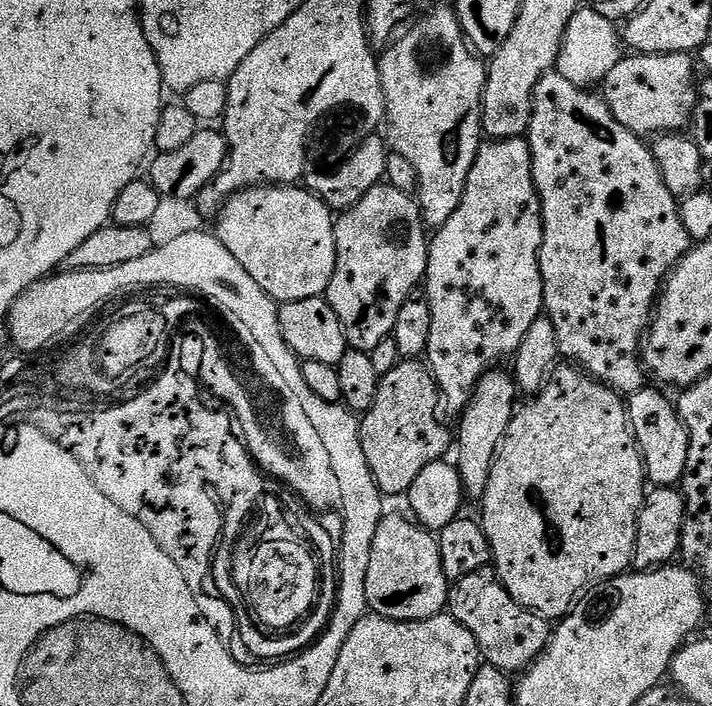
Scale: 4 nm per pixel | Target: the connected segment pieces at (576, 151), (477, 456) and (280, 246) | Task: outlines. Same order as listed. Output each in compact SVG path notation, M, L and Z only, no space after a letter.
M553 70L538 82L536 93L532 99L532 117L528 123L526 139L532 155L532 173L536 183L536 192L540 196L540 209L544 219L544 237L540 247L540 269L542 270L542 290L544 291L544 312L554 326L554 338L558 338L558 350L565 361L585 371L593 380L598 380L608 388L612 388L621 396L633 396L638 390L646 387L646 369L642 359L644 337L652 323L654 309L667 280L669 272L688 252L690 241L686 234L686 226L682 226L680 206L677 197L672 196L660 173L658 162L652 149L641 137L635 136L614 114L595 91L574 86L574 82L566 82L559 72Z
M497 366L480 379L470 402L458 417L460 433L457 431L454 436L454 463L464 483L464 495L468 498L483 497L486 482L490 482L490 470L496 461L496 452L506 434L506 426L510 426L518 407L518 389L513 373L504 370Z
M261 186L237 192L224 205L215 221L214 234L238 258L238 262L266 290L270 299L280 304L302 302L302 298L324 296L336 265L336 220L331 208L304 186Z

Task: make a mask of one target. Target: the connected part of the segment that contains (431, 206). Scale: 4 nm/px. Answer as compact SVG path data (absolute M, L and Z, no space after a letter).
M455 7L432 8L421 18L420 24L414 24L395 41L394 46L383 49L379 57L380 77L384 91L386 125L392 131L391 147L400 152L402 158L407 158L414 170L418 170L418 203L425 225L435 230L450 222L450 214L458 210L458 202L462 202L462 194L466 190L470 166L474 166L474 158L482 147L480 107L484 101L488 70L485 61L473 52L472 45L464 37Z

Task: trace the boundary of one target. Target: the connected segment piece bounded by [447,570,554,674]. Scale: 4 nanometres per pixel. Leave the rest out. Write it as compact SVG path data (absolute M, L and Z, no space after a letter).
M488 570L455 581L448 593L447 611L462 626L466 626L470 634L474 634L481 657L509 674L523 673L535 664L548 647L554 631L553 625L545 617L516 604L514 598L510 598L508 591Z

